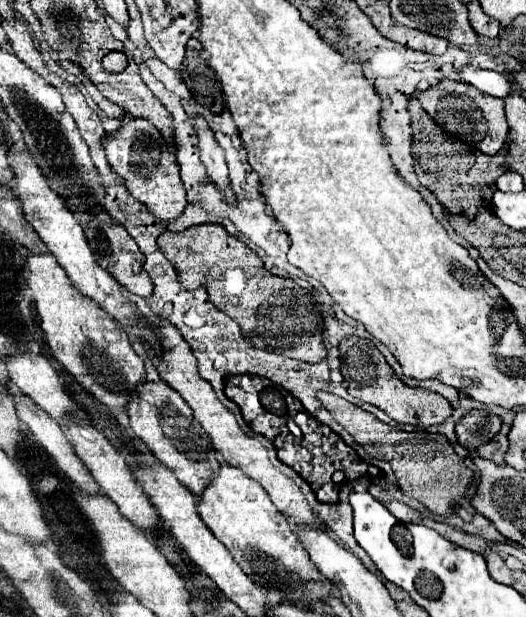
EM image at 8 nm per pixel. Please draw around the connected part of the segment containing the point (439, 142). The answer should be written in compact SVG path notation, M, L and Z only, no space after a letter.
M413 97L409 101L411 125L413 125L413 157L415 157L415 173L419 181L437 197L437 201L449 211L459 213L471 219L477 215L481 207L491 207L493 191L489 185L505 171L505 155L507 145L493 157L473 151L471 147L463 145L461 141L453 141L441 127L437 127L431 117L425 113L421 103Z

